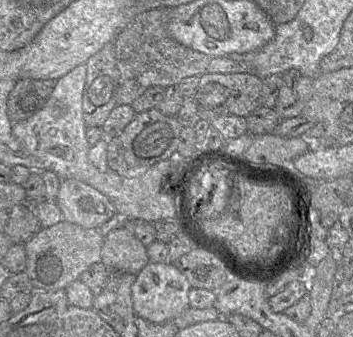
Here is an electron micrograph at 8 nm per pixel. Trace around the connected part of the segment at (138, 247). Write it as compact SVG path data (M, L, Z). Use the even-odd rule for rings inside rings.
M120 226L104 237L101 262L110 271L136 275L150 261L147 246L129 228Z

